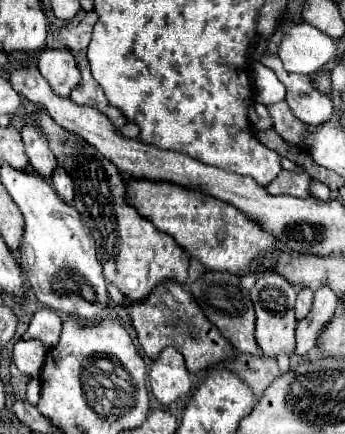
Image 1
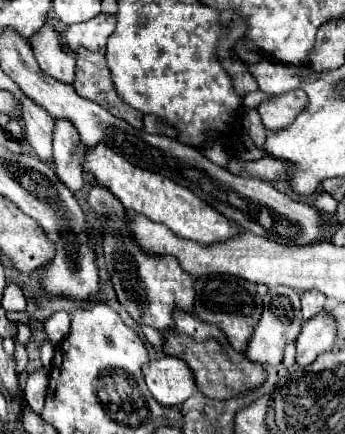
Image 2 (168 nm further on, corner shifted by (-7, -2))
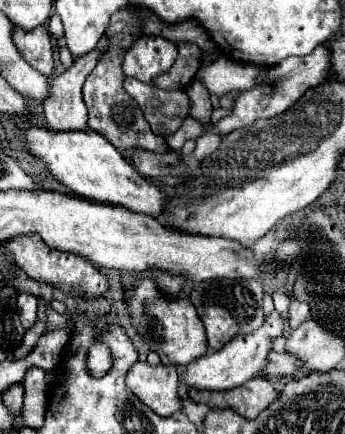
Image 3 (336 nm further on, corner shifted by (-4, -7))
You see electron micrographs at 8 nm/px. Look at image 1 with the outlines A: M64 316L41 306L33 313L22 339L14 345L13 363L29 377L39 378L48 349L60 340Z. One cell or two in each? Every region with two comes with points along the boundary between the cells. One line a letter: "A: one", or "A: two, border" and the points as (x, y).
A: two, border (23, 338), (38, 339), (47, 349)

